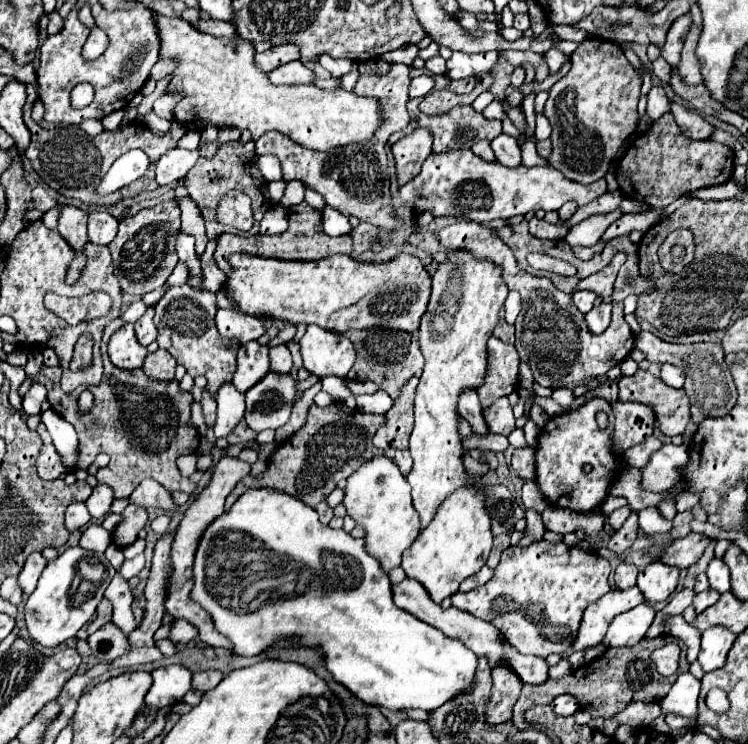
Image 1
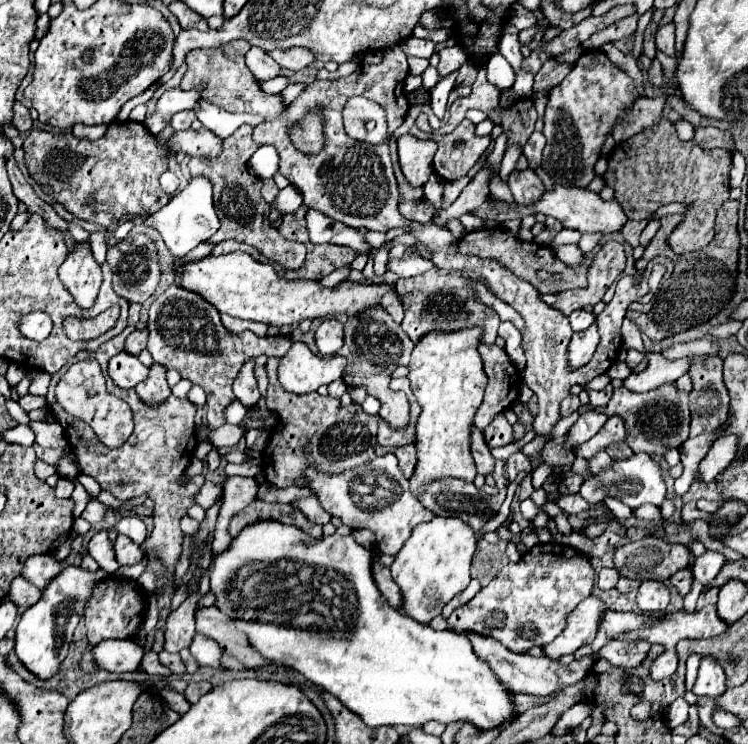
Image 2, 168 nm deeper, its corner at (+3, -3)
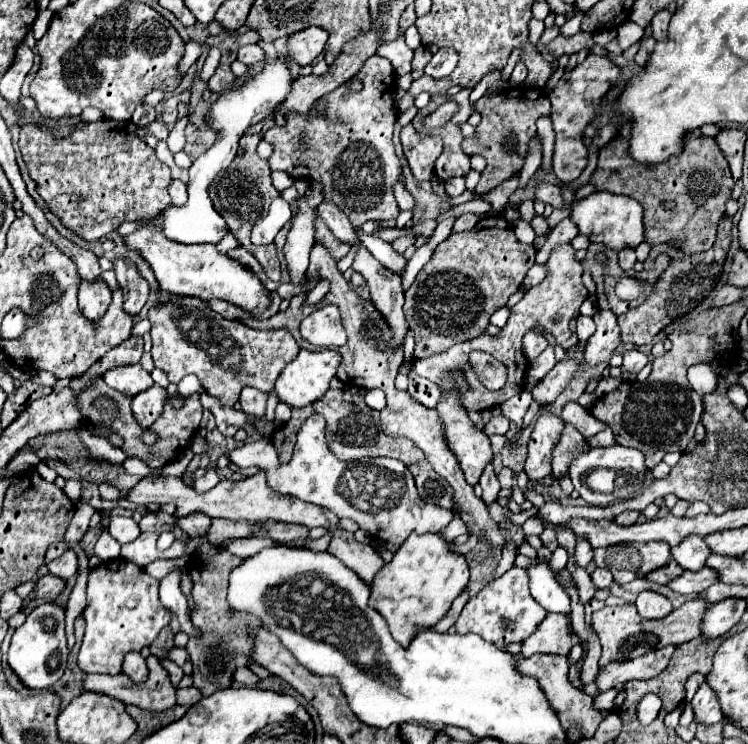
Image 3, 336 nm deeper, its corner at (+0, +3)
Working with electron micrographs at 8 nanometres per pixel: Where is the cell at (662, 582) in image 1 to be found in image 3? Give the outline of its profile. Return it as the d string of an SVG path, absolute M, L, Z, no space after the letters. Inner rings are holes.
M640 592L636 600L636 608L638 608L638 614L646 620L664 618L674 610L672 602L666 596L656 594L656 592Z

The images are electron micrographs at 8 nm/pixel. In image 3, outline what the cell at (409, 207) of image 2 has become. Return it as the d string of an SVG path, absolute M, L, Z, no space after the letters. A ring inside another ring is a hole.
M396 182L396 184L394 184L394 198L396 198L400 210L414 210L414 206L416 206L412 194L404 188L402 182Z

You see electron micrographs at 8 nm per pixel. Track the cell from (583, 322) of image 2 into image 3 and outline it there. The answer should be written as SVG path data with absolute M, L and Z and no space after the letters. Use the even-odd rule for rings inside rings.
M578 316L578 320L576 320L576 336L578 336L580 342L586 342L594 334L594 330L596 330L596 324L594 324L594 320L590 316Z

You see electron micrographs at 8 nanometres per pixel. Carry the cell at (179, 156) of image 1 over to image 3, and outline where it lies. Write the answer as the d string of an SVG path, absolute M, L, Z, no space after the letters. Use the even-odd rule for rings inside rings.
M174 180L174 182L170 184L170 196L172 196L172 204L174 204L174 206L184 206L186 200L188 200L186 186L180 184L180 180Z

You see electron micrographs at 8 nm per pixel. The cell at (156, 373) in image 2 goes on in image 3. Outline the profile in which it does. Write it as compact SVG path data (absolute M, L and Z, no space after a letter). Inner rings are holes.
M152 386L150 390L142 392L132 400L132 414L142 428L150 428L152 422L162 414L166 390L160 386Z

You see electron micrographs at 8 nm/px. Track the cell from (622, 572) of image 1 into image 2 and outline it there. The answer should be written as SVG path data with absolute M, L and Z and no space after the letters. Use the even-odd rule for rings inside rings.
M603 568L597 574L597 584L601 590L611 590L617 586L617 582L619 582L619 572L615 568Z

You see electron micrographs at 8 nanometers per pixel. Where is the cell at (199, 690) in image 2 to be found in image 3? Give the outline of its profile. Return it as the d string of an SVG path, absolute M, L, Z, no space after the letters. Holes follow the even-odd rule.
M190 686L190 688L178 688L178 692L176 692L176 700L182 706L194 706L200 698L202 698L202 692L198 688L194 688L194 686Z

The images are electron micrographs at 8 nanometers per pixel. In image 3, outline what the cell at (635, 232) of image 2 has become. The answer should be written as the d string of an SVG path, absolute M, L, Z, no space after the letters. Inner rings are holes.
M626 248L622 254L618 252L618 264L620 264L620 268L622 268L624 272L632 270L634 264L636 264L636 254L634 254L634 250L628 250L628 248Z

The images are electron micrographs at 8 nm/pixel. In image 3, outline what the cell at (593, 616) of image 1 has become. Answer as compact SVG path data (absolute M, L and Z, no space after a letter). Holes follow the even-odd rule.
M548 614L526 640L522 640L522 656L532 654L568 654L578 644L578 634L568 632L570 620L562 614Z

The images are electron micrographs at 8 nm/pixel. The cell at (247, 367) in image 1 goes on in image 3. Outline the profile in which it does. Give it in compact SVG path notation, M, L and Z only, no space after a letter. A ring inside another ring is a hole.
M244 388L240 396L240 408L244 410L244 414L248 414L248 424L254 424L266 414L266 400L268 394L256 392L254 388Z

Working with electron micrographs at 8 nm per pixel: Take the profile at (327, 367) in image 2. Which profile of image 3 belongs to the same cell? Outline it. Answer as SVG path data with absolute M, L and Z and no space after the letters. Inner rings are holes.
M300 350L296 360L292 364L288 364L288 368L284 368L284 372L276 380L274 394L276 394L278 402L288 404L290 408L304 408L308 404L314 404L316 400L320 400L326 394L330 380L334 378L338 366L340 366L340 354L334 350L320 350L320 352Z

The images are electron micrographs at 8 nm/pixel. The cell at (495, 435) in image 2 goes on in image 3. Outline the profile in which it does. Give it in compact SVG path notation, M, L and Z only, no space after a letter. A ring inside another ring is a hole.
M492 416L490 418L490 422L484 426L484 434L488 434L488 436L492 436L492 434L506 434L508 432L508 420L504 418L504 416Z

